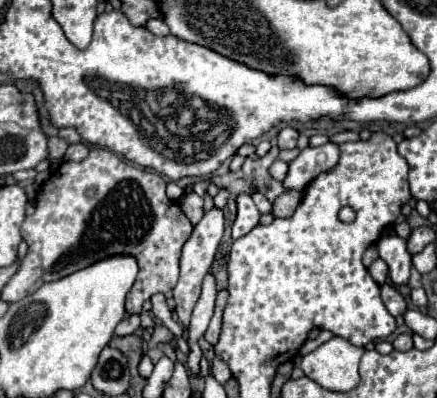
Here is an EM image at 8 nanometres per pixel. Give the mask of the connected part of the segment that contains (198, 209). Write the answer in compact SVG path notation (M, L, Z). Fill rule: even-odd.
M194 191L184 195L184 199L180 201L180 207L182 207L182 211L186 213L186 217L192 221L192 225L196 225L196 223L202 219L202 215L204 215L202 197L198 197Z

